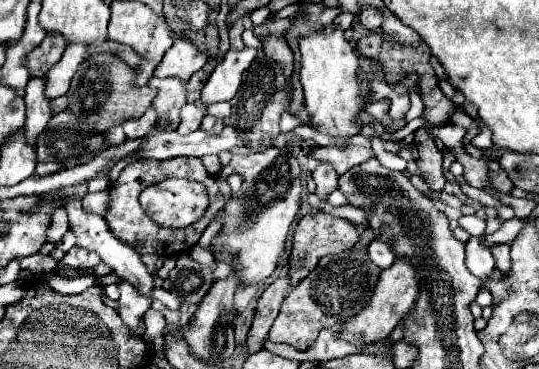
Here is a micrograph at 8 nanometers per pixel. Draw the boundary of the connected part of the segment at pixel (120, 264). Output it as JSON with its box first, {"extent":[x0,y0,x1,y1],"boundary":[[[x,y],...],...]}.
{"extent":[63,197,155,299],"boundary":[[[67,197],[65,203],[63,203],[63,209],[65,209],[67,215],[69,215],[69,227],[71,227],[71,231],[73,231],[75,237],[77,237],[77,245],[79,245],[79,247],[85,247],[85,249],[89,249],[89,251],[95,251],[95,253],[101,257],[101,261],[107,263],[107,265],[115,271],[117,277],[129,281],[141,295],[145,295],[145,297],[151,299],[151,297],[153,297],[153,289],[155,289],[153,275],[147,271],[147,267],[145,267],[145,263],[141,261],[139,253],[137,253],[131,245],[127,245],[127,243],[123,243],[121,239],[117,239],[117,237],[111,233],[111,229],[107,227],[107,221],[105,221],[101,215],[91,215],[91,213],[83,211],[79,197]]]}

